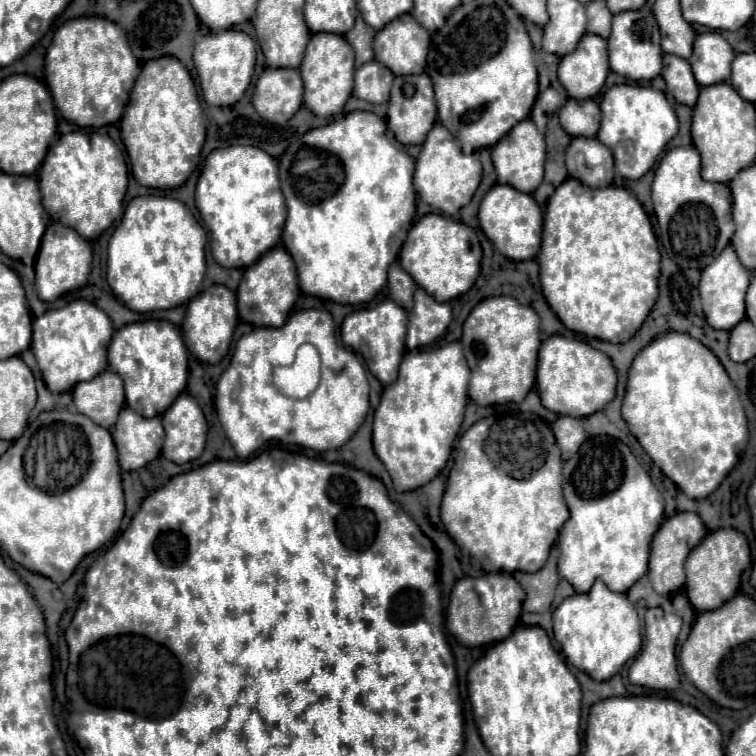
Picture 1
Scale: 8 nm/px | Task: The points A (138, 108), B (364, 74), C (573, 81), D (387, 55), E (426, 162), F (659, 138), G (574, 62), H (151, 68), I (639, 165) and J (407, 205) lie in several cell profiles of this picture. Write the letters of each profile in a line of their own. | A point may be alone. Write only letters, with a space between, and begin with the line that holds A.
A H
B
C G
D
E
F I
J

